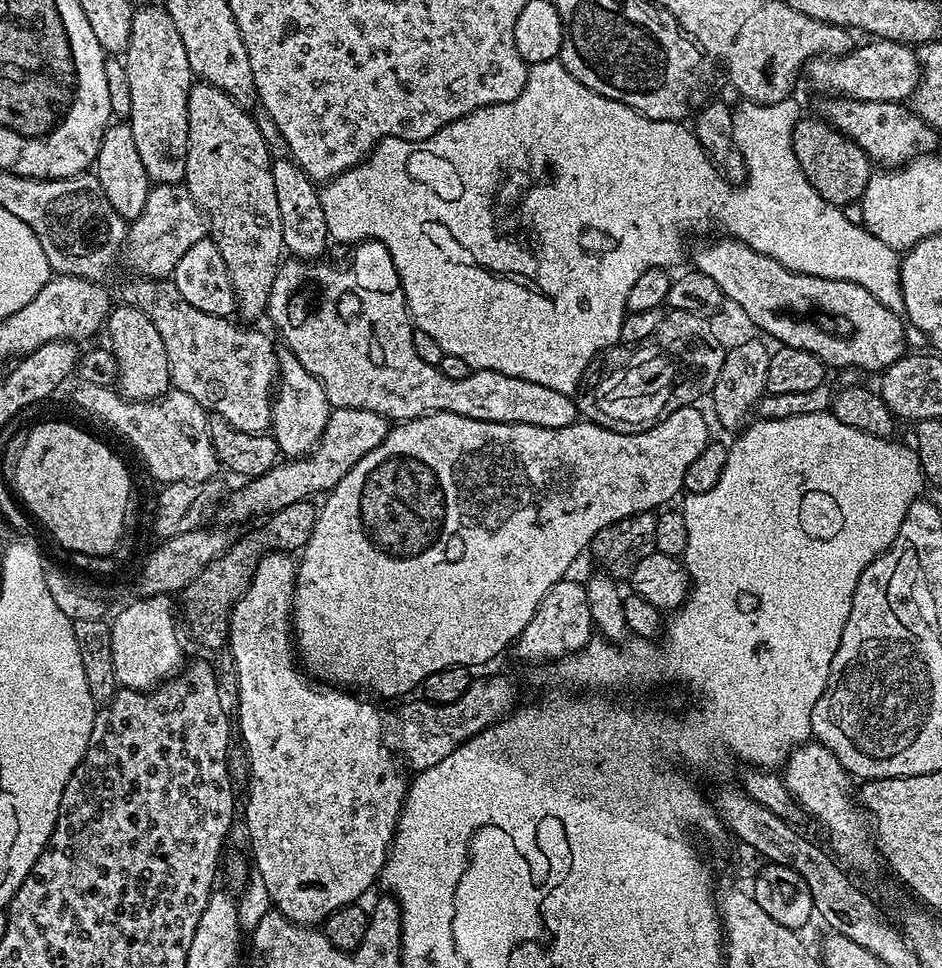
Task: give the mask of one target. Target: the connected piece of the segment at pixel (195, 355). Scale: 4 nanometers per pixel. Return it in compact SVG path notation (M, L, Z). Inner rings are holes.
M136 278L133 284L128 284L124 288L123 299L127 303L132 304L138 310L142 310L142 314L146 314L146 318L150 318L150 322L154 322L154 326L158 326L158 334L162 334L162 346L166 346L166 358L168 359L168 375L170 384L175 391L190 394L190 398L194 398L194 402L198 402L209 413L226 418L226 422L230 422L230 426L234 426L238 430L246 430L247 432L268 432L272 426L272 397L278 373L276 371L276 353L277 345L272 345L272 340L264 332L255 332L255 327L244 326L248 328L239 328L236 324L231 324L231 319L215 316L214 314L206 314L202 310L198 310L198 306L190 306L190 302L186 302L186 298L182 298L182 294L178 294L178 286L170 278L162 280L153 280L151 278Z

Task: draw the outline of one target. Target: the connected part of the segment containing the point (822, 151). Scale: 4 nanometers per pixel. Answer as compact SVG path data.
M815 119L797 120L792 135L794 158L798 158L798 166L802 166L802 174L806 174L810 186L822 194L827 204L843 206L857 203L864 196L866 186L874 175L874 165L862 146L854 143L849 136L843 136L827 120Z

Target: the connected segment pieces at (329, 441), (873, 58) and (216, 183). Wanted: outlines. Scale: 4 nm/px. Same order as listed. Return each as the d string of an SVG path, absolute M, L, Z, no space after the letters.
M332 408L322 438L308 455L285 459L266 474L249 479L245 488L238 489L229 498L228 505L226 500L224 512L232 520L248 520L259 512L274 513L299 500L308 500L315 492L327 494L334 486L338 486L338 482L342 482L342 478L346 478L346 474L350 474L355 464L362 462L370 450L377 448L388 437L389 431L388 417L374 414L374 410Z
M873 39L872 44L853 47L851 52L835 58L817 58L806 69L806 80L820 92L833 92L836 98L866 102L904 102L920 81L920 61L915 47L896 40Z
M203 82L193 83L188 99L188 149L186 150L186 174L182 181L188 193L194 198L196 205L204 211L210 238L218 246L218 254L222 254L222 262L226 262L226 270L230 274L232 289L236 295L236 312L244 315L248 322L256 322L259 316L263 317L268 311L268 299L270 290L274 286L274 278L278 274L280 265L286 256L284 235L282 234L282 218L278 215L278 194L274 190L274 174L272 173L273 153L268 153L268 144L264 141L264 132L256 125L255 120L247 113L243 105L234 102L232 98L222 90L218 90L213 84Z

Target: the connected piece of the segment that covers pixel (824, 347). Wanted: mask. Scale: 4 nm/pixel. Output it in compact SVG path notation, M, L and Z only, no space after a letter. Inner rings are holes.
M720 239L724 240L697 250L695 271L710 274L724 297L738 302L749 314L754 328L765 337L773 336L777 345L813 352L829 369L873 374L883 372L899 356L905 355L905 321L882 306L870 290L854 282L791 272L741 240Z

